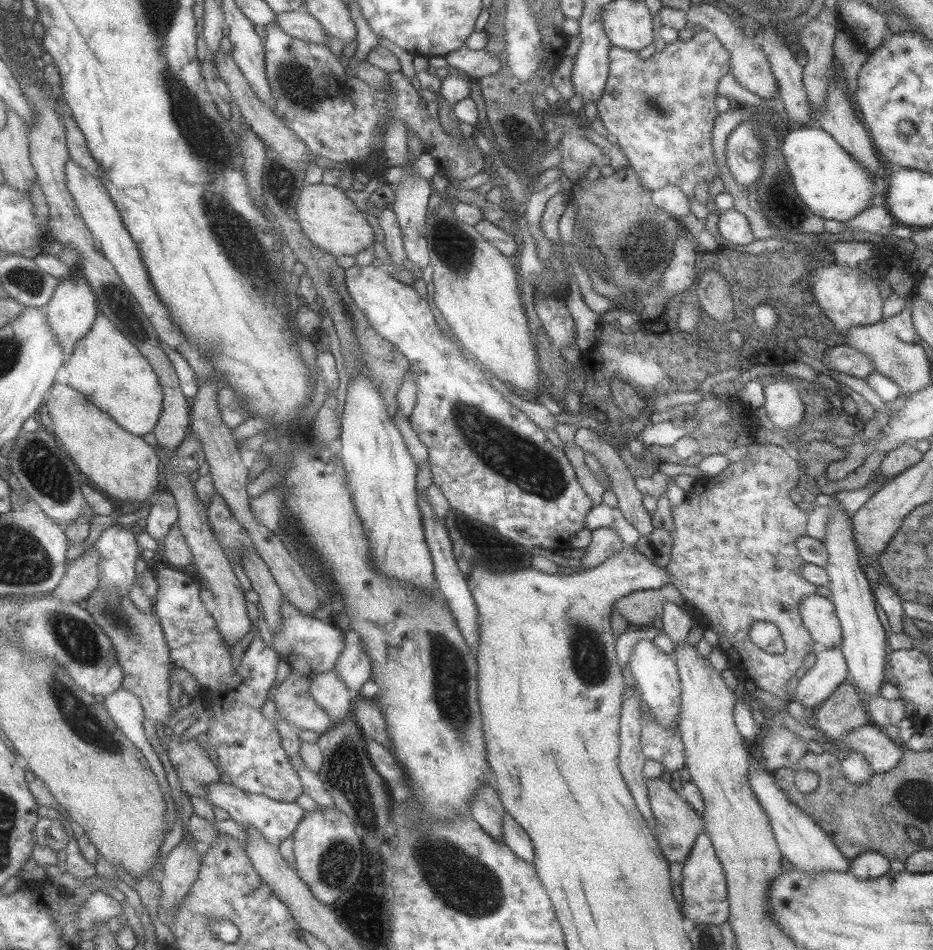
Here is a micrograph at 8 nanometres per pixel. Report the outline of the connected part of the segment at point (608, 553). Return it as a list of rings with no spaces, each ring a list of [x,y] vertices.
[[[597,528],[592,531],[590,544],[582,558],[582,567],[576,567],[575,570],[583,571],[601,565],[625,547],[622,537],[613,528]]]

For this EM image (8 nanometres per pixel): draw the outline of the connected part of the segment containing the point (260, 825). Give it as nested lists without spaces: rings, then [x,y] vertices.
[[[223,781],[207,784],[207,798],[209,798],[208,801],[214,807],[220,806],[220,808],[227,810],[232,821],[241,827],[254,826],[268,842],[277,847],[296,831],[300,820],[304,818],[303,816],[306,812],[296,801],[280,802],[279,800],[268,798],[263,794],[252,794],[240,790],[234,784],[227,784]]]

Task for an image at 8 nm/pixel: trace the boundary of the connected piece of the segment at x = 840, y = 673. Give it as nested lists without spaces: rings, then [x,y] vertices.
[[[842,647],[825,649],[817,654],[815,665],[799,679],[793,700],[801,703],[812,715],[844,682],[848,673]]]

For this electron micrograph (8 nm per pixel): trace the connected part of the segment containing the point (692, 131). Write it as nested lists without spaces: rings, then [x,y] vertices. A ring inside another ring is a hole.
[[[703,29],[698,31],[690,40],[684,42],[677,39],[672,43],[668,43],[662,51],[656,51],[655,54],[649,58],[642,59],[638,55],[638,51],[626,50],[612,45],[609,50],[609,77],[603,90],[602,96],[597,103],[597,114],[600,120],[604,123],[610,134],[617,138],[617,144],[624,153],[624,156],[629,160],[631,166],[636,174],[640,177],[642,184],[647,186],[650,190],[658,190],[659,188],[666,188],[666,186],[677,186],[690,200],[695,199],[694,191],[698,184],[706,184],[708,187],[712,186],[714,178],[718,178],[720,168],[718,161],[715,157],[715,146],[713,145],[713,128],[715,125],[716,117],[719,115],[718,108],[716,107],[717,86],[720,79],[731,72],[730,66],[730,53],[729,50],[718,40],[718,37],[709,30]]]

